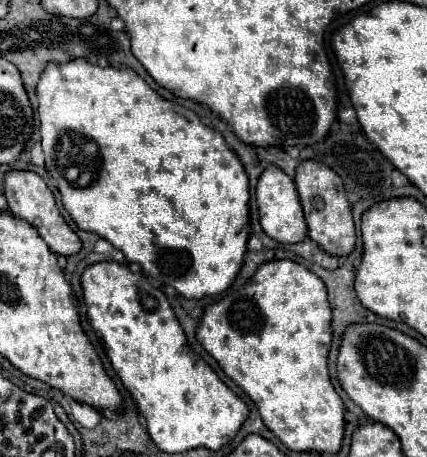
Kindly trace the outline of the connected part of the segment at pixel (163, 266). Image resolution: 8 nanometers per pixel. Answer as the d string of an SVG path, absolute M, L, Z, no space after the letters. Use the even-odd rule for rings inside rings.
M75 58L67 62L49 62L41 72L35 92L39 98L39 122L41 122L45 168L49 176L57 182L63 206L69 212L69 216L75 220L75 224L81 230L93 232L109 240L115 248L119 248L125 254L129 262L139 264L151 278L177 288L177 292L183 294L185 298L201 298L207 294L219 294L225 288L229 288L243 264L243 256L247 250L245 244L247 244L249 234L239 234L239 232L249 222L249 198L251 196L249 196L249 178L245 174L245 168L241 160L227 148L223 136L215 128L205 126L193 110L161 98L131 68L111 68L111 66L101 68L101 66L89 64L83 58Z

